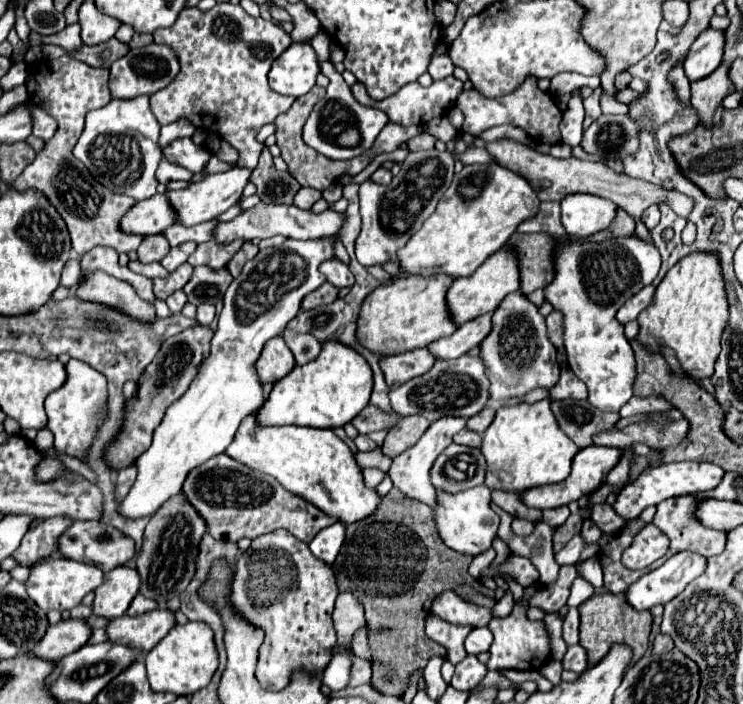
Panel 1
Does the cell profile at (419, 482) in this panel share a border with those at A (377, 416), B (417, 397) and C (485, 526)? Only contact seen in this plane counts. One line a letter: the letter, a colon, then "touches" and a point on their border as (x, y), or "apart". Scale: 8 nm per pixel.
A: apart
B: touches (449, 415)
C: touches (435, 497)

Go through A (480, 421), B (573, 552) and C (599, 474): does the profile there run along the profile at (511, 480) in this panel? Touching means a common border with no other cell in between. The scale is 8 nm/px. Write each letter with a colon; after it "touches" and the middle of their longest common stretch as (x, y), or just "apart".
A: touches (492, 420)
B: apart
C: touches (555, 482)

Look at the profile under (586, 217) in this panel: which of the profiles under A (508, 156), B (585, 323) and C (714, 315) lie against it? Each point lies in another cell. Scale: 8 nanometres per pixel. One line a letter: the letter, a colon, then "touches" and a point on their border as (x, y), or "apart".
A: touches (592, 194)
B: touches (564, 227)
C: apart

